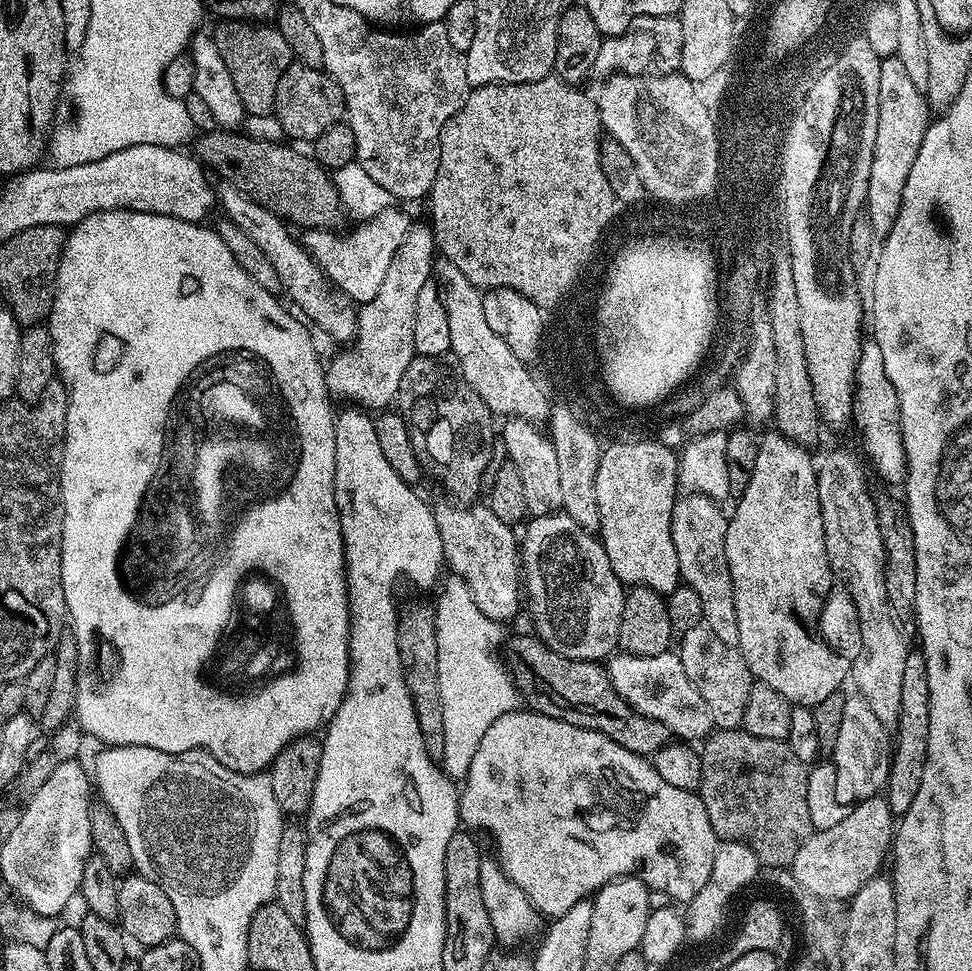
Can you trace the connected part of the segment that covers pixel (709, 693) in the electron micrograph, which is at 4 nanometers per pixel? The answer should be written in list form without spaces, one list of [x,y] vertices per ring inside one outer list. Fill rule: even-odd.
[[[701,626],[686,630],[679,637],[678,655],[682,670],[686,670],[686,678],[694,682],[694,690],[698,690],[698,694],[702,694],[702,702],[706,702],[713,725],[717,729],[741,727],[754,677],[739,647],[722,642],[718,634]]]

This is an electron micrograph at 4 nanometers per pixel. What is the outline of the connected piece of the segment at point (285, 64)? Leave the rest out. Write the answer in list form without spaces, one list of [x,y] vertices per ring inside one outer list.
[[[220,20],[216,32],[211,33],[213,42],[218,46],[218,54],[222,54],[222,62],[226,62],[226,70],[230,70],[230,78],[234,78],[234,87],[238,90],[238,98],[242,98],[242,106],[249,117],[264,116],[276,107],[278,82],[282,82],[282,74],[294,63],[292,48],[286,46],[286,38],[274,26],[264,22],[250,20]]]

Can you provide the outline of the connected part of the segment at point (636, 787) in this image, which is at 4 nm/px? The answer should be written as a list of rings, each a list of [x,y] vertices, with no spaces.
[[[517,710],[502,714],[482,734],[482,742],[478,742],[478,750],[474,750],[474,758],[470,758],[470,770],[462,781],[460,793],[460,823],[465,829],[477,830],[485,828],[492,832],[492,840],[496,843],[494,859],[500,869],[515,882],[530,898],[533,906],[539,909],[546,918],[555,918],[566,914],[570,906],[580,900],[591,897],[603,884],[609,884],[616,876],[635,874],[643,884],[654,891],[668,894],[674,902],[687,902],[706,886],[706,878],[710,878],[710,866],[714,866],[714,850],[718,837],[714,826],[710,826],[710,814],[706,814],[706,806],[702,798],[695,792],[678,790],[678,786],[670,786],[658,770],[654,770],[651,759],[639,756],[626,746],[618,746],[606,734],[598,730],[586,730],[582,726],[574,726],[570,722],[562,722],[558,718],[550,718],[541,712]]]

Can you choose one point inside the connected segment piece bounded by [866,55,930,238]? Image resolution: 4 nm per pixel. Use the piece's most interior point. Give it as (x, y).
(903, 114)

